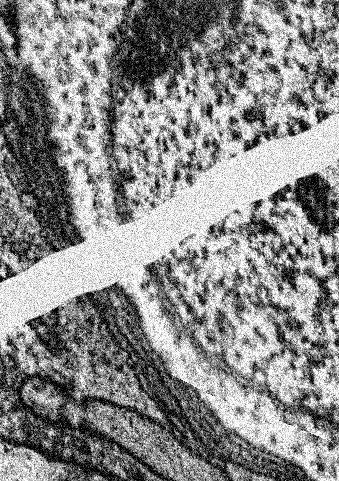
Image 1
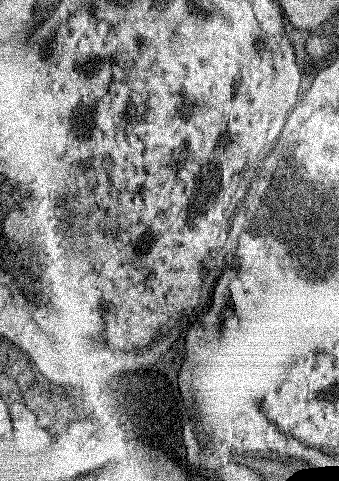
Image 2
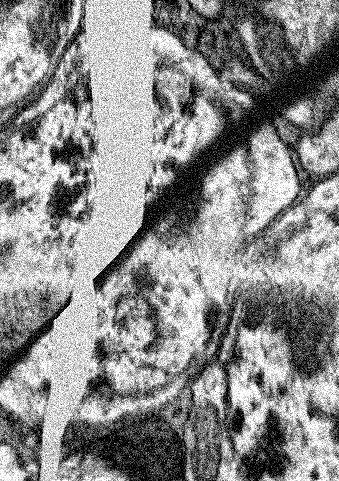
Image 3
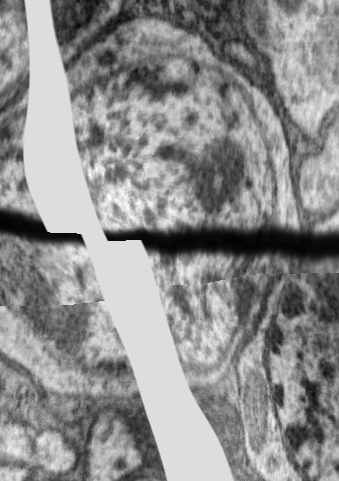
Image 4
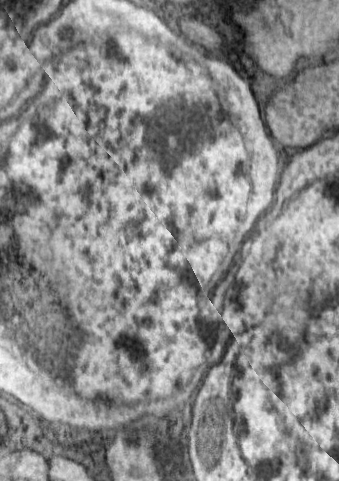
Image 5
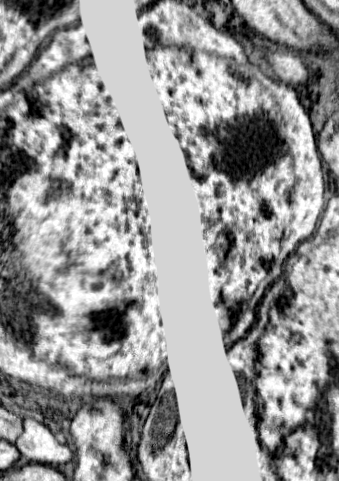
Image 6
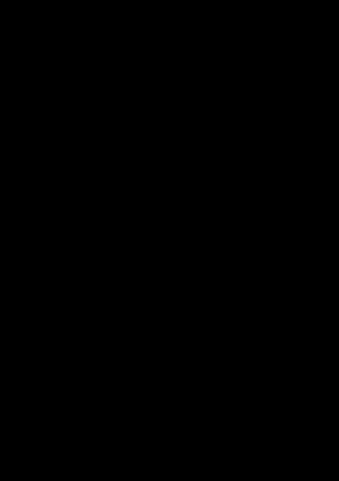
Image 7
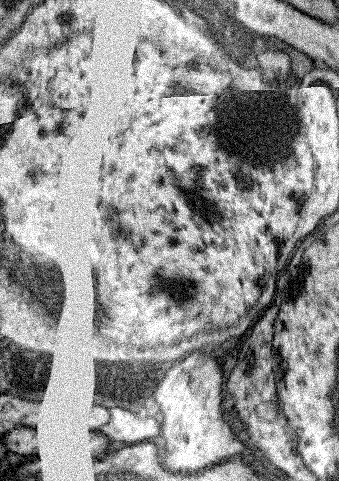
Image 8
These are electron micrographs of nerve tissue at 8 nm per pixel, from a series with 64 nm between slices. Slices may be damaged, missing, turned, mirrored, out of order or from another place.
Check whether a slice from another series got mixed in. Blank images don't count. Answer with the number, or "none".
1

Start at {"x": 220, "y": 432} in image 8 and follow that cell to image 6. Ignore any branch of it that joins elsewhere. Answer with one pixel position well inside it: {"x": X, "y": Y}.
{"x": 104, "y": 466}

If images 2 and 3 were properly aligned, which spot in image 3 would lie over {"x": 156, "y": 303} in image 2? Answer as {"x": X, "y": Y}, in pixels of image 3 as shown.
{"x": 161, "y": 343}

